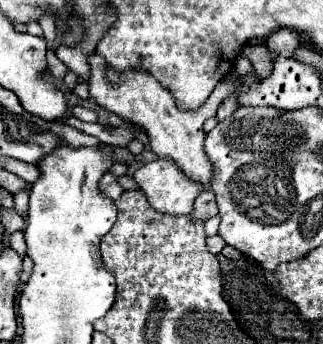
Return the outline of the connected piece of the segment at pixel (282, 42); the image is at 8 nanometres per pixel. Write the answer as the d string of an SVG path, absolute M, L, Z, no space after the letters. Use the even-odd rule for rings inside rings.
M275 32L273 36L269 36L269 40L265 40L267 48L273 54L283 54L287 58L293 56L293 50L299 46L299 36L297 32Z

